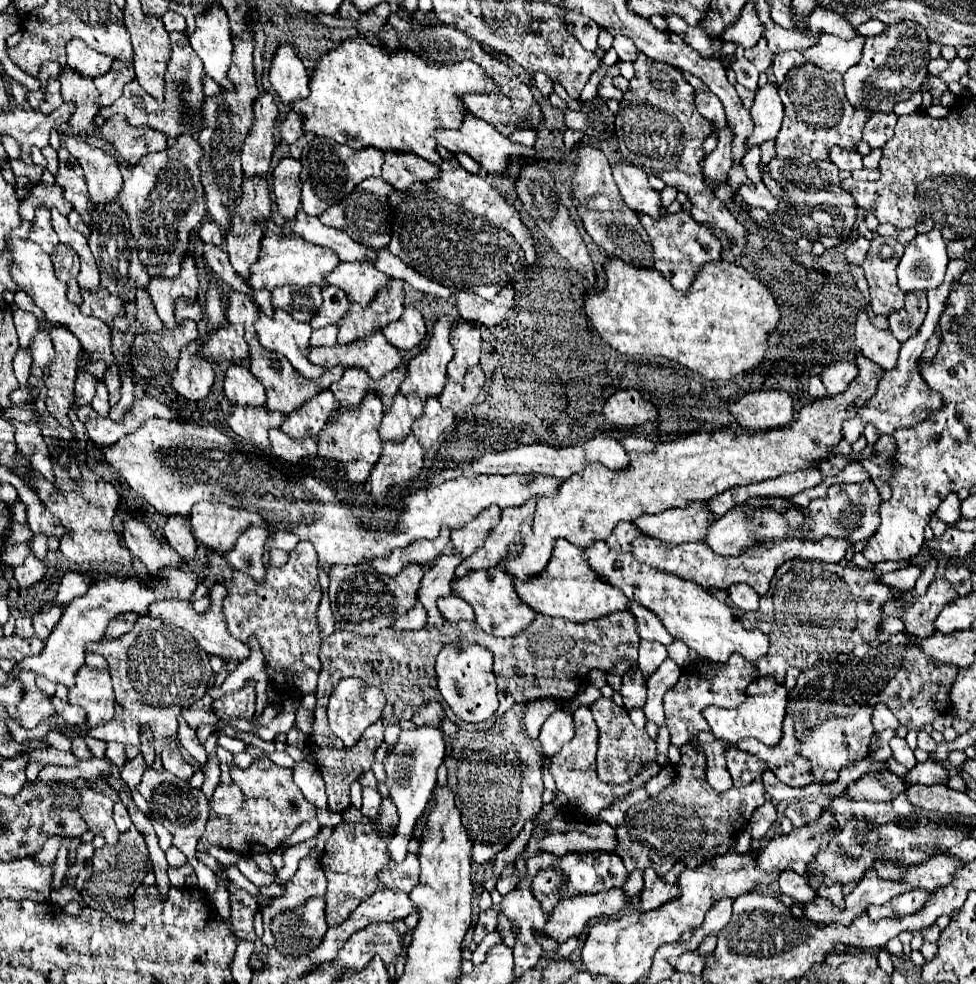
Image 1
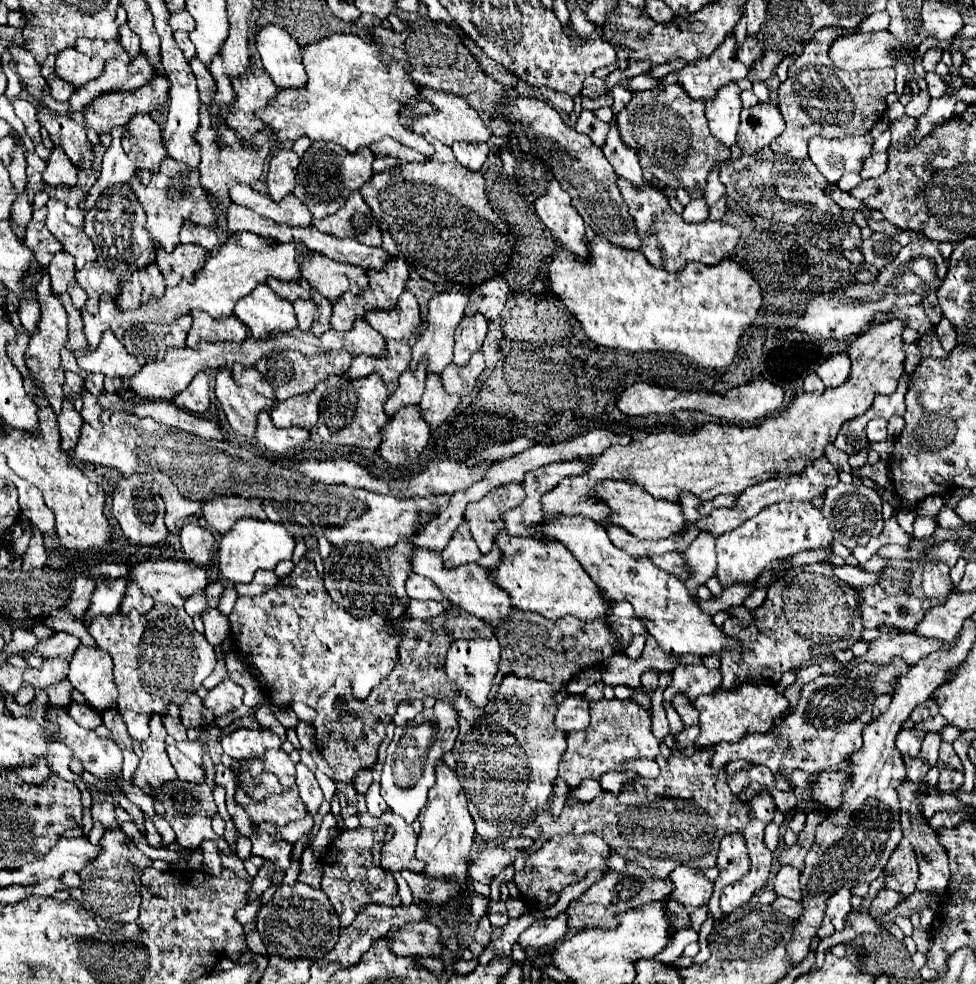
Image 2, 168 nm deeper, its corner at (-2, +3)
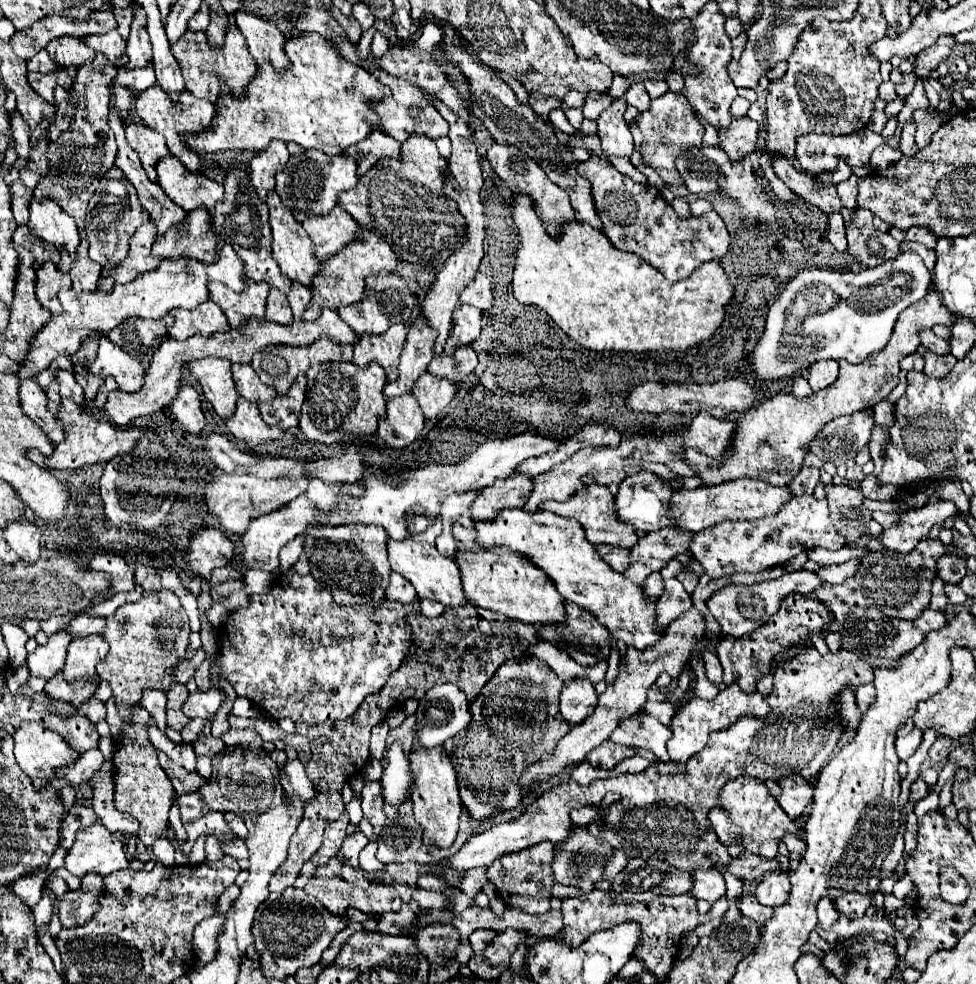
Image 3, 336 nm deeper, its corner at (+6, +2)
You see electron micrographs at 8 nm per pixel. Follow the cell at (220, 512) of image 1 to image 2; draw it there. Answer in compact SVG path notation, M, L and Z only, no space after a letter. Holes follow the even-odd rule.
M226 496L226 498L208 500L202 506L202 518L208 528L222 534L230 530L238 518L250 514L250 510L252 510L252 502L248 502L244 496Z

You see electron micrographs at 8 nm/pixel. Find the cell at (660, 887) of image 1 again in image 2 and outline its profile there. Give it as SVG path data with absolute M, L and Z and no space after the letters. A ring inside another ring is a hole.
M678 866L668 878L674 884L668 900L678 900L678 904L690 910L706 904L712 894L712 882L686 866Z

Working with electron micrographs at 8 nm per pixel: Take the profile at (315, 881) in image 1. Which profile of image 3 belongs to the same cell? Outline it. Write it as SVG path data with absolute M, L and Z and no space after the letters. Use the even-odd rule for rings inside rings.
M216 913L214 917L208 917L206 921L200 921L200 925L196 925L194 929L194 959L196 965L208 965L214 955L216 955L216 935L224 923L224 915Z

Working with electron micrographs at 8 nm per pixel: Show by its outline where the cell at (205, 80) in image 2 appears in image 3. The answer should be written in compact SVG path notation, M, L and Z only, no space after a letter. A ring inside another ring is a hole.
M234 21L228 23L226 41L224 41L222 49L212 49L206 41L204 31L186 31L180 37L180 41L176 41L172 45L172 53L174 53L176 61L180 63L180 69L182 69L184 81L186 81L186 89L194 97L204 97L204 99L210 99L212 103L218 101L220 79L226 81L226 85L232 89L234 97L242 99L246 85L256 75L256 61L250 57L250 51L246 49L246 39L242 37L242 33L238 33L238 27L234 25Z

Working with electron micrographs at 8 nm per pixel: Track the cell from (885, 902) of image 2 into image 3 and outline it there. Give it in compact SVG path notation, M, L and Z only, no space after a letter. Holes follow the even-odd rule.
M844 893L842 897L834 899L834 909L846 917L862 917L868 907L870 899L862 893Z

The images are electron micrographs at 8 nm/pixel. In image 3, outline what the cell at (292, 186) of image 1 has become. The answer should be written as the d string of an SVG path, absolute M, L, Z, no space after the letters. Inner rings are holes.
M272 141L266 149L258 151L250 161L250 181L258 193L260 199L266 199L270 191L274 191L276 185L276 173L284 169L288 163L288 149L282 141Z

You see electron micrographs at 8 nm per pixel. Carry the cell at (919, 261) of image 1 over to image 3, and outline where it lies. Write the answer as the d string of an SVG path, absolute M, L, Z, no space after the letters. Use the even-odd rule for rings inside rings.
M902 253L886 261L884 265L878 265L874 269L862 269L858 273L818 267L796 273L782 289L774 305L768 309L764 333L750 353L750 371L760 381L782 381L798 375L802 369L808 369L822 359L844 359L852 365L858 365L872 353L886 347L898 313L914 301L922 299L928 293L930 281L932 275L916 253Z

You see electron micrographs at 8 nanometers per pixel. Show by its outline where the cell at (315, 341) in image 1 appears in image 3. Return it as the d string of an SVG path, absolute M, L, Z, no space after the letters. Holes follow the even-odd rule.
M292 281L292 289L288 293L288 303L290 303L292 311L294 311L296 321L302 319L302 313L306 311L306 307L310 303L310 297L312 297L312 293L310 293L310 289L306 285L298 285L298 281Z

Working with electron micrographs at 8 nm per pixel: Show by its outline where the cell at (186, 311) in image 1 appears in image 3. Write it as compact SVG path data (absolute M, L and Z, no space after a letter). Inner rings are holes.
M224 245L218 251L214 263L210 263L210 265L188 261L188 259L162 261L154 271L134 279L132 283L114 285L112 293L94 291L94 293L76 295L72 289L66 293L58 293L58 301L64 311L60 315L50 317L50 323L46 323L44 329L38 331L38 337L34 337L34 341L30 343L30 353L26 353L26 361L20 361L18 377L24 379L24 377L38 375L40 371L48 369L52 359L56 359L58 355L76 353L82 339L86 339L94 333L106 335L108 331L112 331L116 325L120 325L128 317L162 319L168 311L172 311L176 307L194 309L194 305L200 305L210 299L208 289L206 289L208 281L220 281L234 291L242 291L244 289L244 281L242 281L244 271L242 269L244 269L244 265L242 265L240 257L236 255L236 251L230 245ZM186 269L192 269L192 273L188 273Z

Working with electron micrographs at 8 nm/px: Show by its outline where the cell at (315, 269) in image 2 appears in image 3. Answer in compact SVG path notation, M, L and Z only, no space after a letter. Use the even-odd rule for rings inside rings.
M270 193L270 197L266 197L266 203L270 207L270 229L272 229L272 251L274 251L274 259L280 265L280 271L284 275L288 275L294 281L300 281L302 285L310 285L312 275L316 275L322 267L322 261L318 261L314 257L314 243L310 241L310 237L306 237L304 227L298 227L298 221L290 215L290 209L286 209L280 201L280 197L276 193Z

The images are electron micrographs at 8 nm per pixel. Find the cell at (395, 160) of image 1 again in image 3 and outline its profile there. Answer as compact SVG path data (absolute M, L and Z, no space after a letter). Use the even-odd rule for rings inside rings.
M380 131L370 133L370 137L362 139L358 145L352 145L346 149L346 155L354 157L358 163L358 177L362 177L378 159L384 157L398 157L400 155L400 143Z

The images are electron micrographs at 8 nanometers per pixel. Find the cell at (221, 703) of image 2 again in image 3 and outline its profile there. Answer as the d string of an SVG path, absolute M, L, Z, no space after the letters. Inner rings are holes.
M198 689L194 693L188 693L188 699L182 705L182 713L190 719L202 717L202 719L212 719L216 709L222 705L224 693L218 689Z

